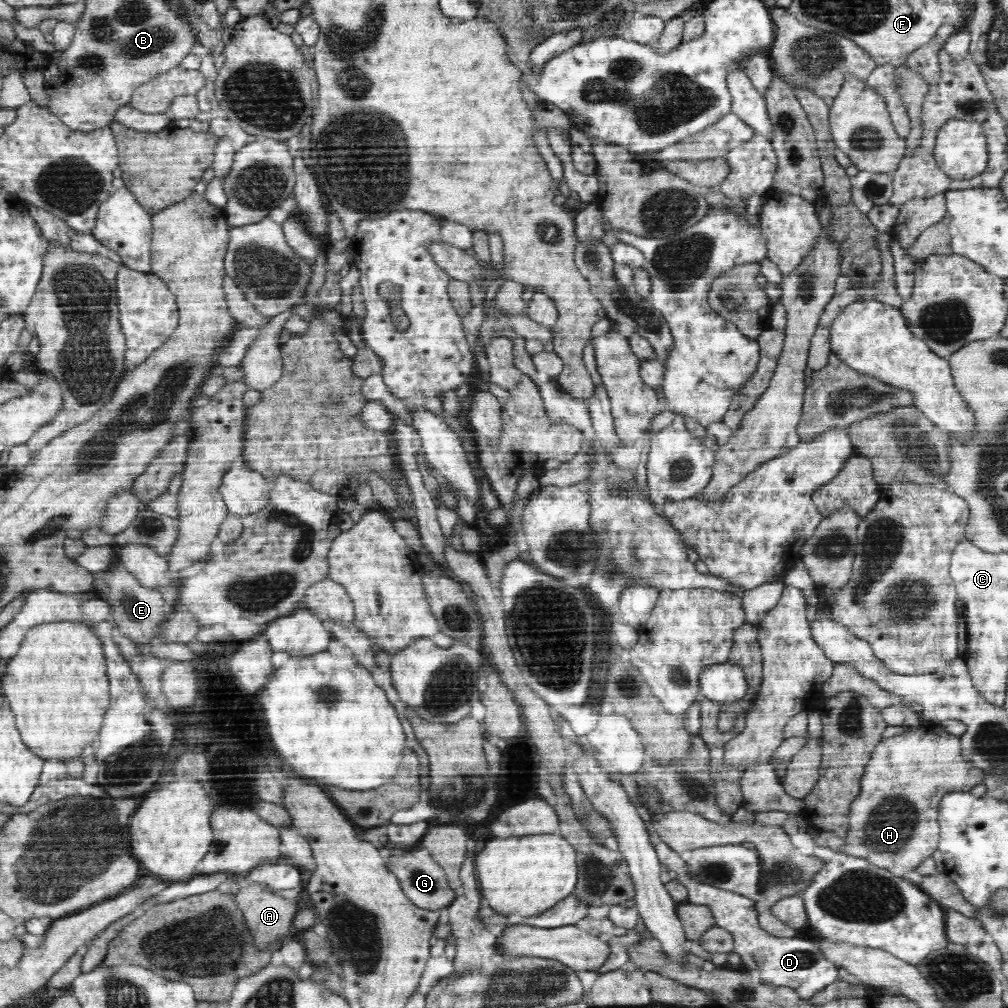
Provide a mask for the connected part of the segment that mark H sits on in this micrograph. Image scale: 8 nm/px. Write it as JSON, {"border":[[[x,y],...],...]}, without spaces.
{"border":[[[940,728],[940,734],[916,734],[904,732],[894,738],[883,739],[871,755],[866,772],[862,776],[862,792],[850,807],[849,827],[845,834],[841,854],[865,858],[900,877],[939,849],[940,828],[938,824],[938,802],[954,790],[971,791],[983,784],[985,774],[976,766],[972,768],[962,756],[962,742]]]}

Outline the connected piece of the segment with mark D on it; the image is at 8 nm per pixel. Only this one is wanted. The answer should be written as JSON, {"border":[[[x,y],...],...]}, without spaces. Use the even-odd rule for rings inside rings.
{"border":[[[648,824],[646,830],[649,831],[650,840],[661,864],[667,868],[667,872],[674,874],[676,882],[687,888],[687,902],[708,906],[716,919],[716,924],[725,928],[733,936],[733,951],[741,957],[744,970],[758,970],[761,982],[794,988],[802,1000],[812,998],[814,994],[821,992],[826,986],[830,986],[832,982],[840,979],[838,967],[825,958],[821,947],[816,946],[816,941],[804,940],[800,936],[778,939],[769,935],[759,925],[757,919],[759,912],[754,908],[755,901],[753,899],[730,890],[720,890],[706,882],[698,882],[696,878],[692,880],[687,871],[687,863],[663,842],[653,825]]]}

